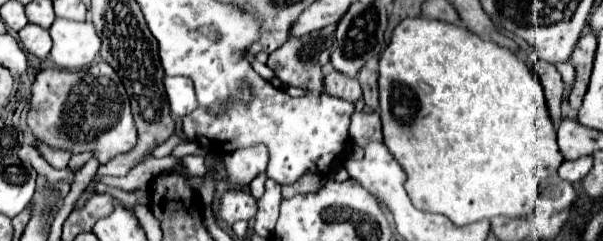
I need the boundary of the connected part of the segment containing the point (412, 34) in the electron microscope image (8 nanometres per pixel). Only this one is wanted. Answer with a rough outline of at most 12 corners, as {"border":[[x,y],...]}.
{"border":[[402,19],[384,143],[414,207],[530,219],[564,161],[510,49]]}

